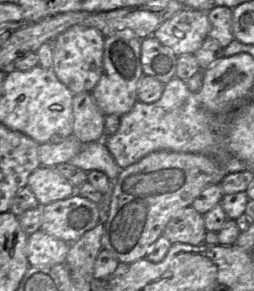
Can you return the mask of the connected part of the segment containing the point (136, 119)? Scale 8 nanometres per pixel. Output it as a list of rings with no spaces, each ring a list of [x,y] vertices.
[[[173,77],[164,84],[161,97],[154,103],[137,101],[132,109],[120,117],[118,130],[102,141],[107,146],[120,169],[138,162],[155,151],[201,153],[224,161],[230,155],[215,136],[215,129],[222,126],[224,116],[207,113],[198,101],[198,93],[191,92],[186,81]]]

